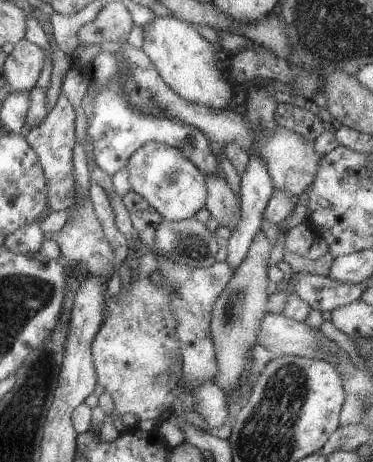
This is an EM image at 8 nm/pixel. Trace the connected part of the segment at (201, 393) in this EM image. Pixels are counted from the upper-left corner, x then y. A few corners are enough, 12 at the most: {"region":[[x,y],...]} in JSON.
{"region":[[207,381],[193,390],[198,413],[215,432],[228,419],[225,391]]}

